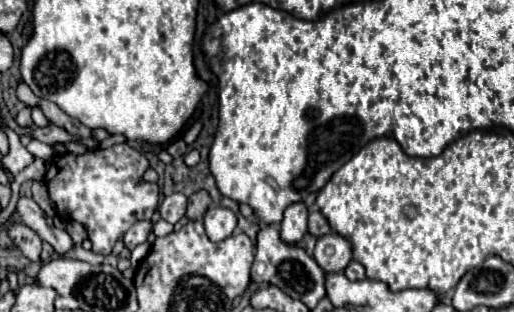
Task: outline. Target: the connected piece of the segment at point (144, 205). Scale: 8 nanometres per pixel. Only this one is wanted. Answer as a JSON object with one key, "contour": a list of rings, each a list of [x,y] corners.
{"contour":[[[115,144],[107,150],[87,154],[63,154],[49,162],[45,184],[57,206],[61,220],[73,220],[85,226],[93,252],[111,254],[111,248],[139,220],[149,220],[159,204],[157,184],[145,182],[143,174],[149,160],[129,144]]]}

